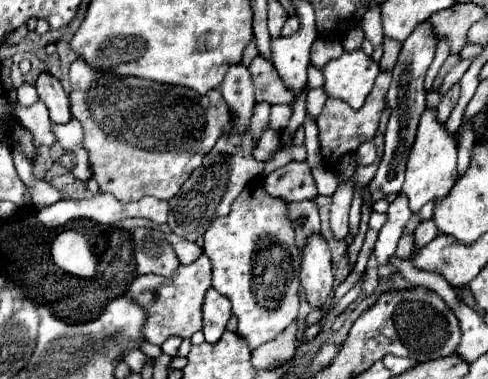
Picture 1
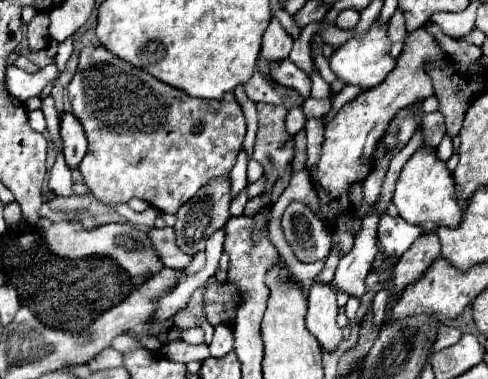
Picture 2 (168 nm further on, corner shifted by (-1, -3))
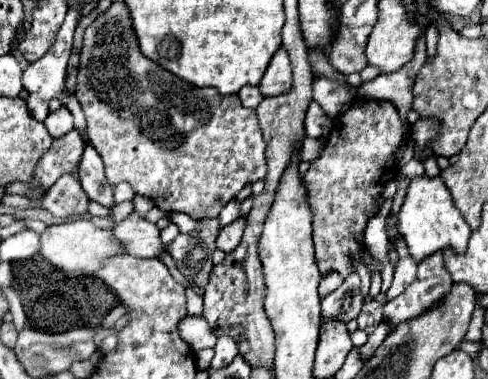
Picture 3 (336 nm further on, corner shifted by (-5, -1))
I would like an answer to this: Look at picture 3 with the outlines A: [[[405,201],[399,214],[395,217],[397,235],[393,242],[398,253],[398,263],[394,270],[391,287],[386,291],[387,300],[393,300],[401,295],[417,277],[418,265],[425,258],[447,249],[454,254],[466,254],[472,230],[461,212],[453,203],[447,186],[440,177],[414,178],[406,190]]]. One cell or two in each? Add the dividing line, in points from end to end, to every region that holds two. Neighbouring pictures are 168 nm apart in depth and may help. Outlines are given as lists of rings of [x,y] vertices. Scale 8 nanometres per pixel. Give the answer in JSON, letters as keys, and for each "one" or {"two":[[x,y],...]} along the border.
{"A":{"two":[[397,233],[404,242],[408,255],[417,265]]}}

